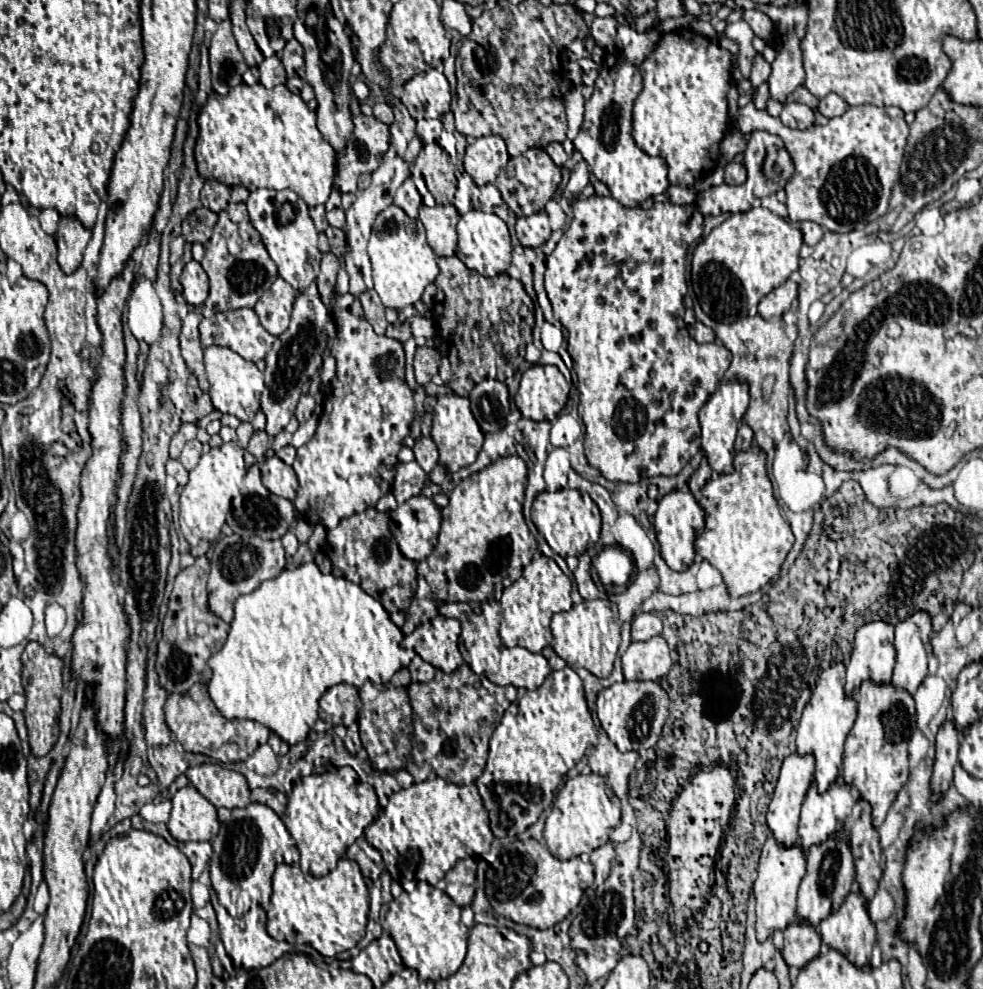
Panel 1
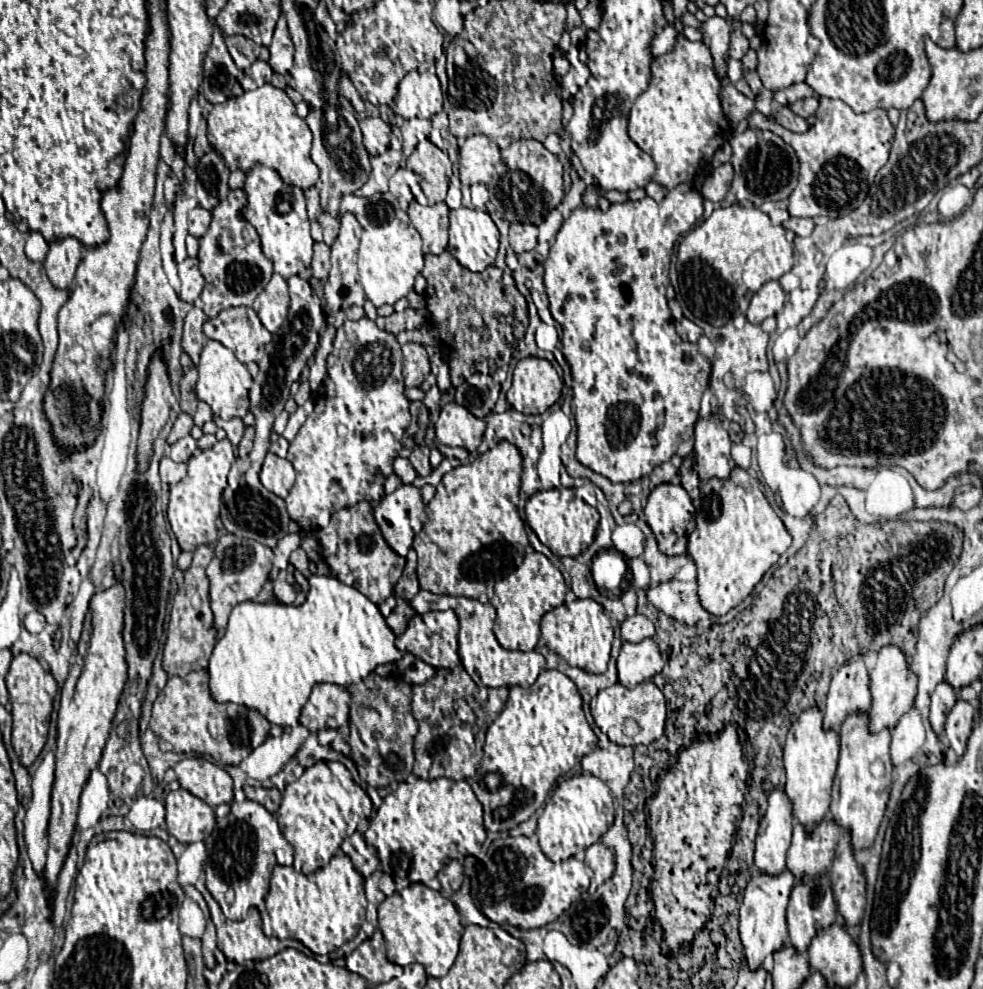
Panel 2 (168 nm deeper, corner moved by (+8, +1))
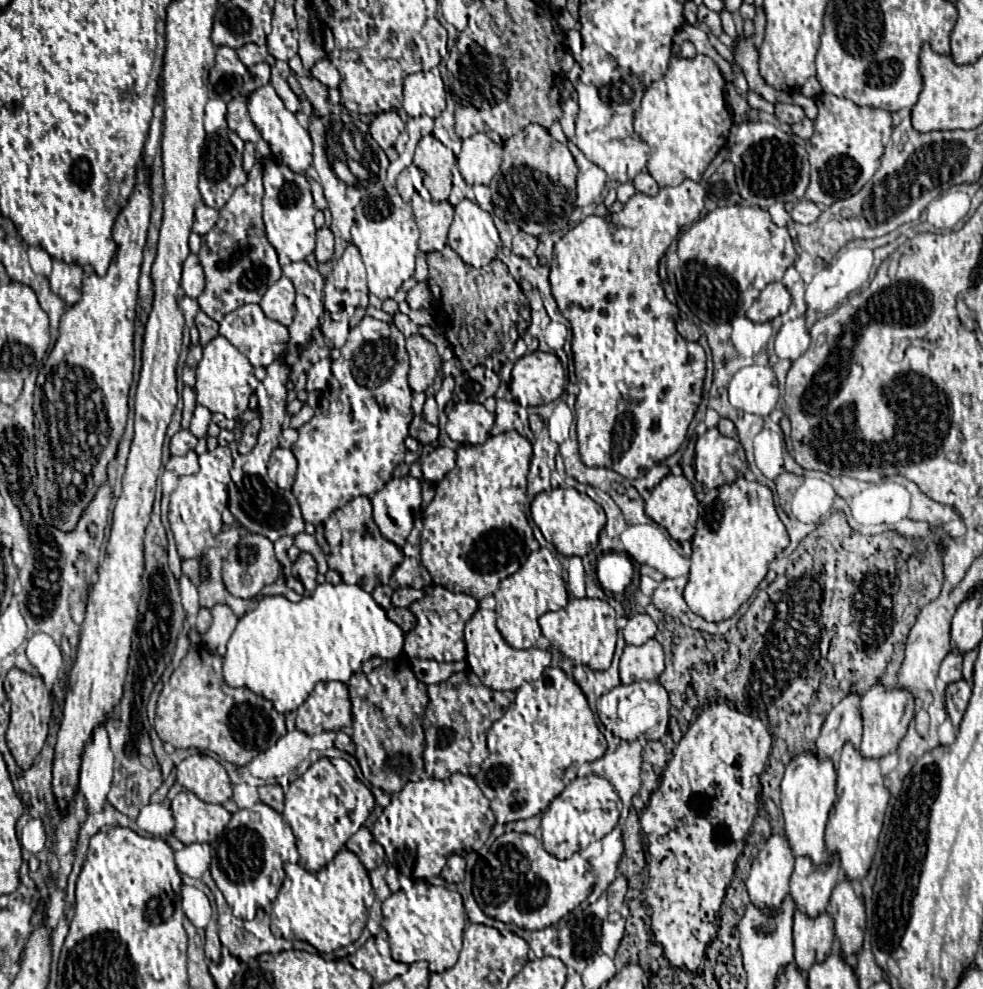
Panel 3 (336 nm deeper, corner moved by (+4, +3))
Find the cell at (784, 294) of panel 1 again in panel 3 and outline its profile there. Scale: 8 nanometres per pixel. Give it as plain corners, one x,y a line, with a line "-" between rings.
770,282
754,300
746,316
752,322
770,322
776,316
784,314
790,308
790,304
792,304
792,296
786,290
786,286
782,282

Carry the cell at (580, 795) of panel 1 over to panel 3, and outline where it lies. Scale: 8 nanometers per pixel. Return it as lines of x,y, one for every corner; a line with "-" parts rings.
584,776
584,778
574,778
560,796
556,796
546,812
542,814
542,842
544,848
556,856
556,858
570,858
574,852
584,850
592,840
604,838
608,832
618,822
620,810
618,810
618,792
614,786
596,776

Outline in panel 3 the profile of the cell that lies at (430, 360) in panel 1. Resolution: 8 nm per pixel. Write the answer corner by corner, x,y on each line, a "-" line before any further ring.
414,334
406,338
406,350
410,364
408,384
414,392
426,392
440,370
440,356
436,352
436,346
420,334

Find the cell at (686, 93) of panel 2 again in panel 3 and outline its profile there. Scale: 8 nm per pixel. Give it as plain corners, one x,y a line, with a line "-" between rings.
704,54
696,58
674,56
666,76
644,92
633,129
650,146
648,174
660,188
678,186
686,178
701,182
704,170
726,144
734,120
726,108
724,84
726,80
712,58

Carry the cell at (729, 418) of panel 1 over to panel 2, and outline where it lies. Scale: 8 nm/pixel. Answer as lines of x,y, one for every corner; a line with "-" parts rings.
714,412
710,418
698,418
694,426
694,468
700,478
728,478
734,468
730,456
730,438

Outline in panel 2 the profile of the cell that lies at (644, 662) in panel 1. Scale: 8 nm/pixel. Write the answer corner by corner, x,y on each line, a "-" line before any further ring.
654,638
642,642
624,642
618,656
618,682
626,688
634,688
644,680
654,678
662,670
664,662

